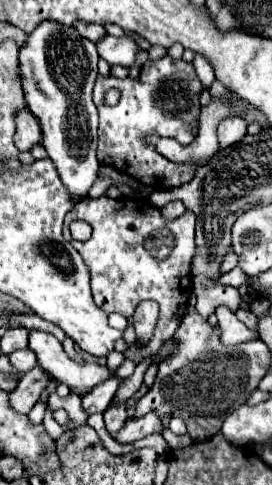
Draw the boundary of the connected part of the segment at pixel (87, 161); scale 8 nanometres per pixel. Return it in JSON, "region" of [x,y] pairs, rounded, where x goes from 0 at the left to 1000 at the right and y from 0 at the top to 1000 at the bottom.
{"region":[[[154,43],[74,101],[74,159],[96,221],[140,245],[176,324],[199,332],[221,369],[272,414],[324,402],[368,344],[353,328],[360,229],[338,208],[353,155],[353,93],[309,80],[272,56],[213,52],[206,43]]]}

